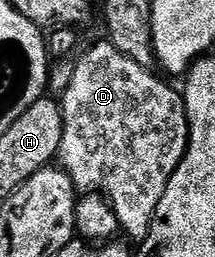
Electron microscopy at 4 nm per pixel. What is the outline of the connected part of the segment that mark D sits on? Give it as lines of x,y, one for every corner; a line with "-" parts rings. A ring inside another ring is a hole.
103,41
103,43
99,43
96,45
95,48
92,49
91,52
88,53
88,55
80,54
78,56
79,64
76,65
75,71
74,67
73,70
70,72
69,78
67,80
67,87
64,89
63,92
61,92
61,106
63,109
63,136
61,137
61,145
59,146
59,154
57,156
58,162
62,164
62,166
65,168
68,175
72,176
78,184
80,188
83,189
91,189
94,187
91,187
94,185
94,183
99,183
102,181
102,179
107,179
110,177
110,175
124,175
125,178
127,178
127,219
125,215
125,227
127,230
127,227
129,230
132,231
133,234
136,235
136,237
142,236
144,234
145,228
150,224
151,222
151,216
154,215
155,210
157,209
157,205
161,205
161,197
165,193
165,189
169,185
169,181
173,177
173,173
176,169
179,167
179,162
182,161
182,159
185,157
185,153
187,152
187,132
189,130
187,125
187,106
183,104
183,96
180,94
178,90
174,91
173,88
170,87
167,83
162,83
161,80
158,79
157,76
154,75
154,70
142,67
140,63
137,61
133,61
129,57
125,57
125,53
121,53
115,46
112,45
109,41

